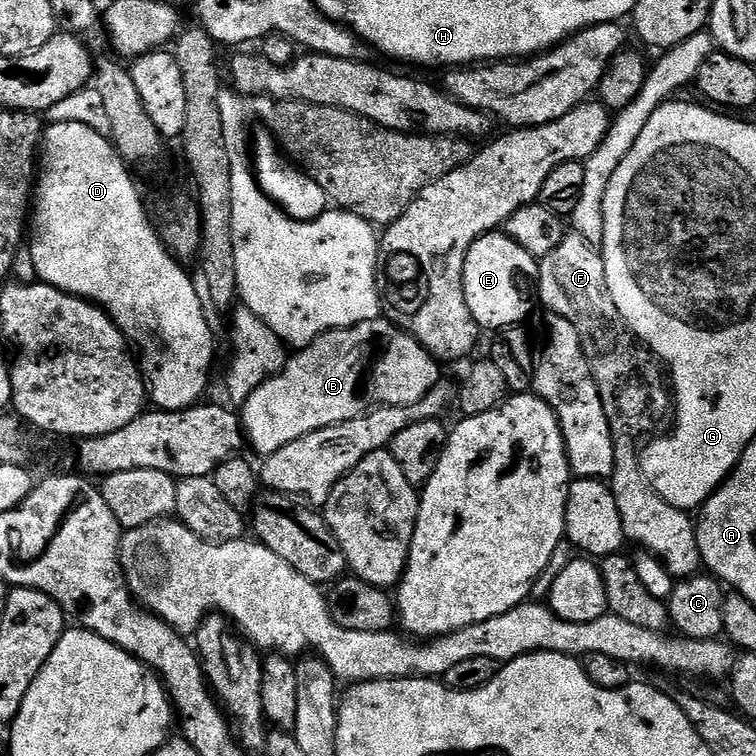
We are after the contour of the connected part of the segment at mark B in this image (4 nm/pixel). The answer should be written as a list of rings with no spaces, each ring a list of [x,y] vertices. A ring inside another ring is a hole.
[[[377,318],[370,322],[362,322],[355,324],[349,328],[335,328],[332,332],[323,332],[310,346],[299,349],[295,354],[289,355],[288,364],[274,378],[270,378],[266,382],[262,382],[262,386],[258,386],[258,390],[254,390],[254,394],[250,394],[250,398],[242,405],[242,421],[243,432],[247,443],[260,458],[274,454],[274,450],[282,450],[282,446],[286,446],[286,442],[294,442],[298,438],[302,438],[306,434],[310,434],[314,430],[322,430],[326,426],[334,426],[341,424],[347,420],[353,420],[359,416],[365,415],[373,406],[411,406],[417,404],[420,399],[426,395],[428,391],[441,383],[440,376],[441,365],[436,357],[429,354],[410,333],[402,328],[397,328],[390,320]]]

